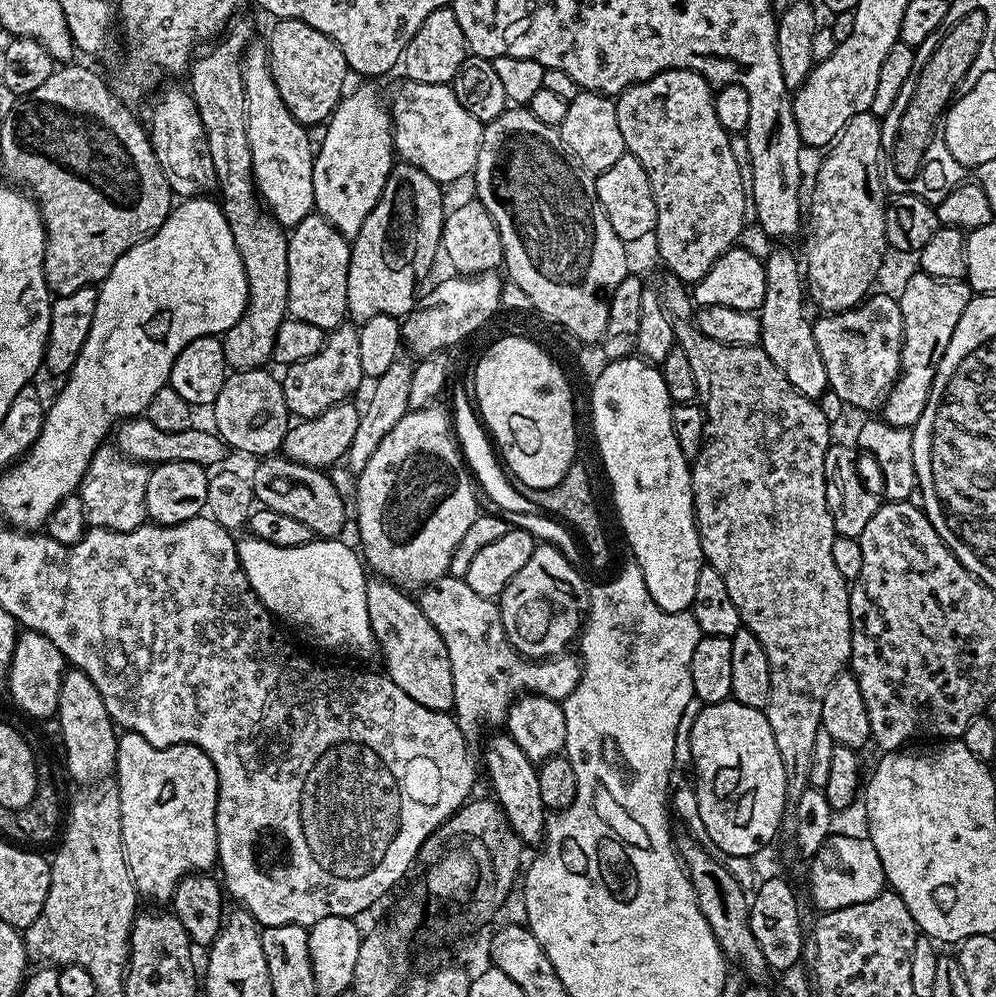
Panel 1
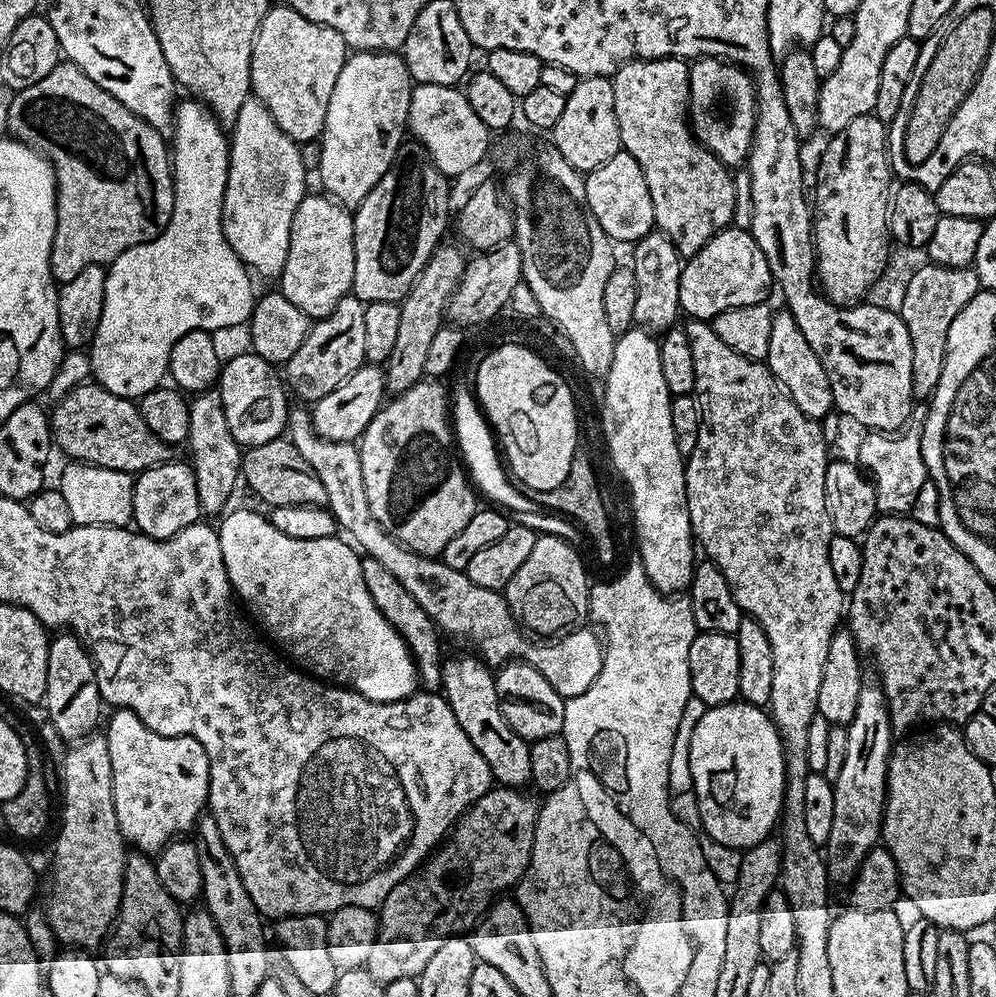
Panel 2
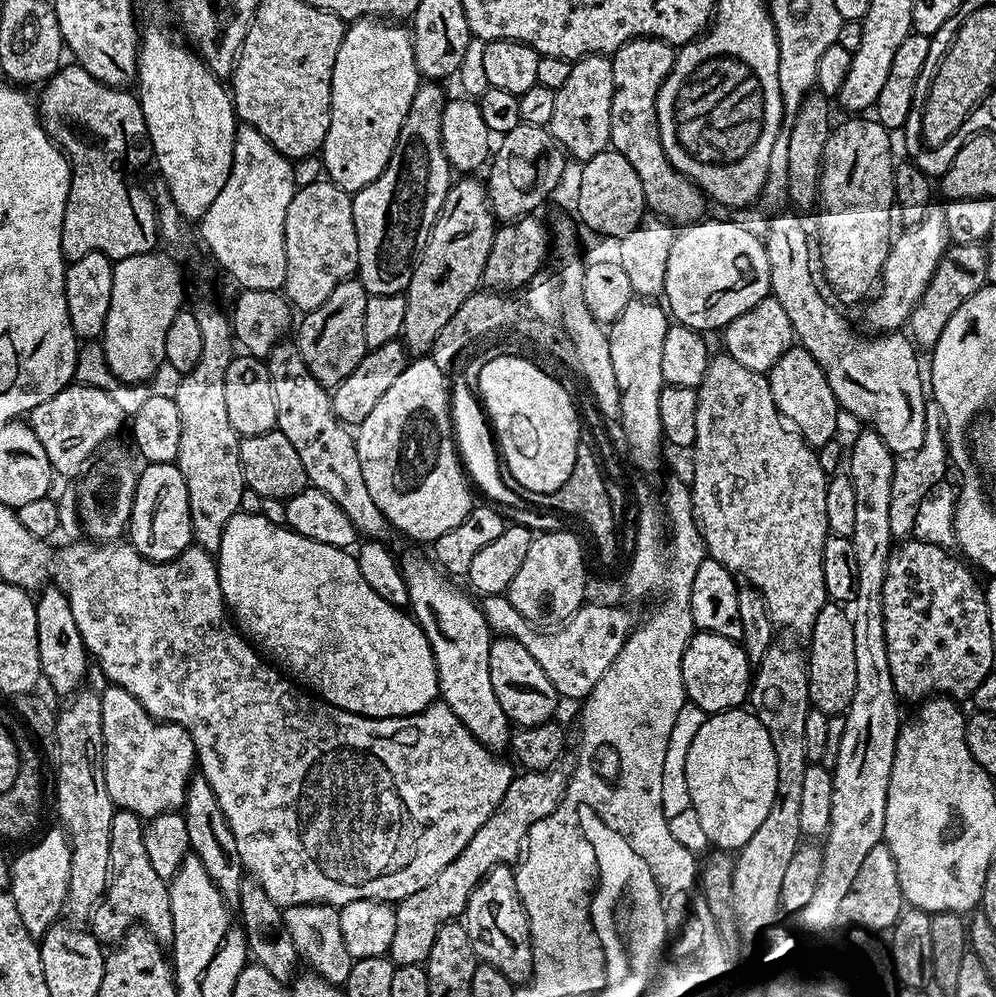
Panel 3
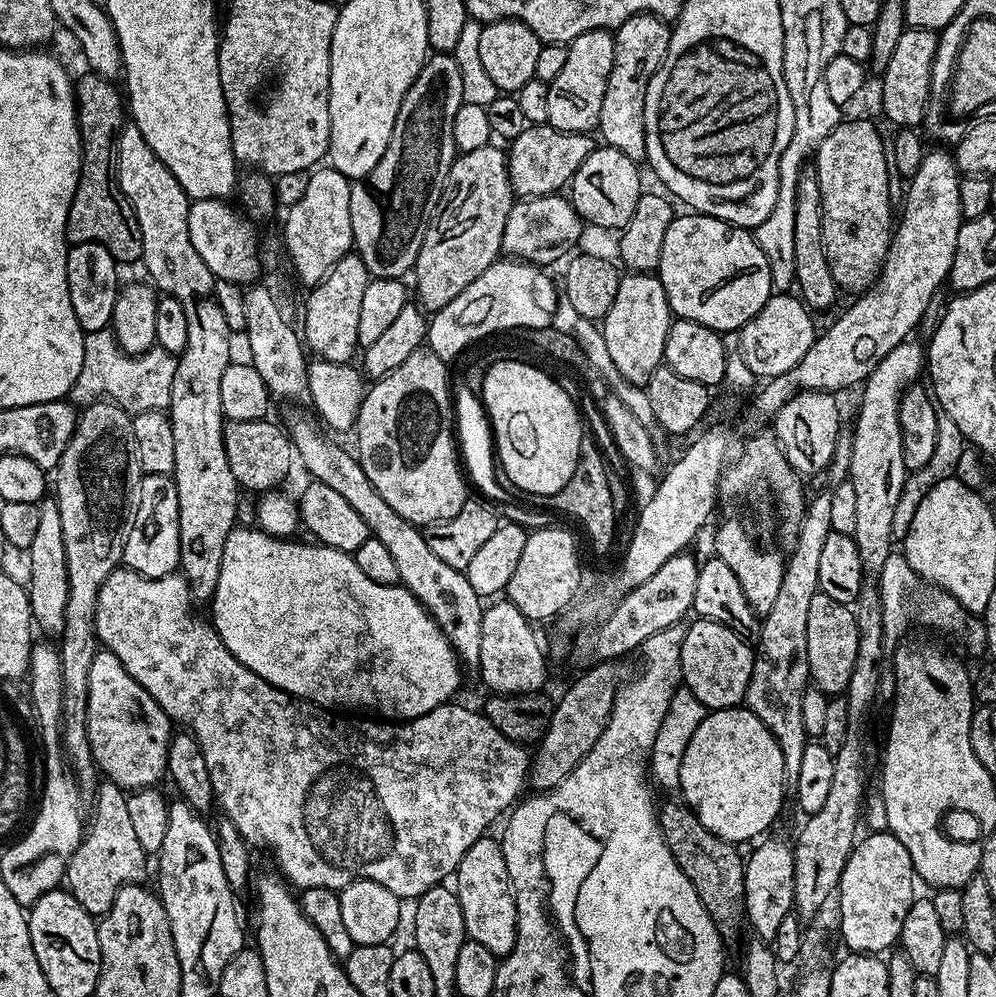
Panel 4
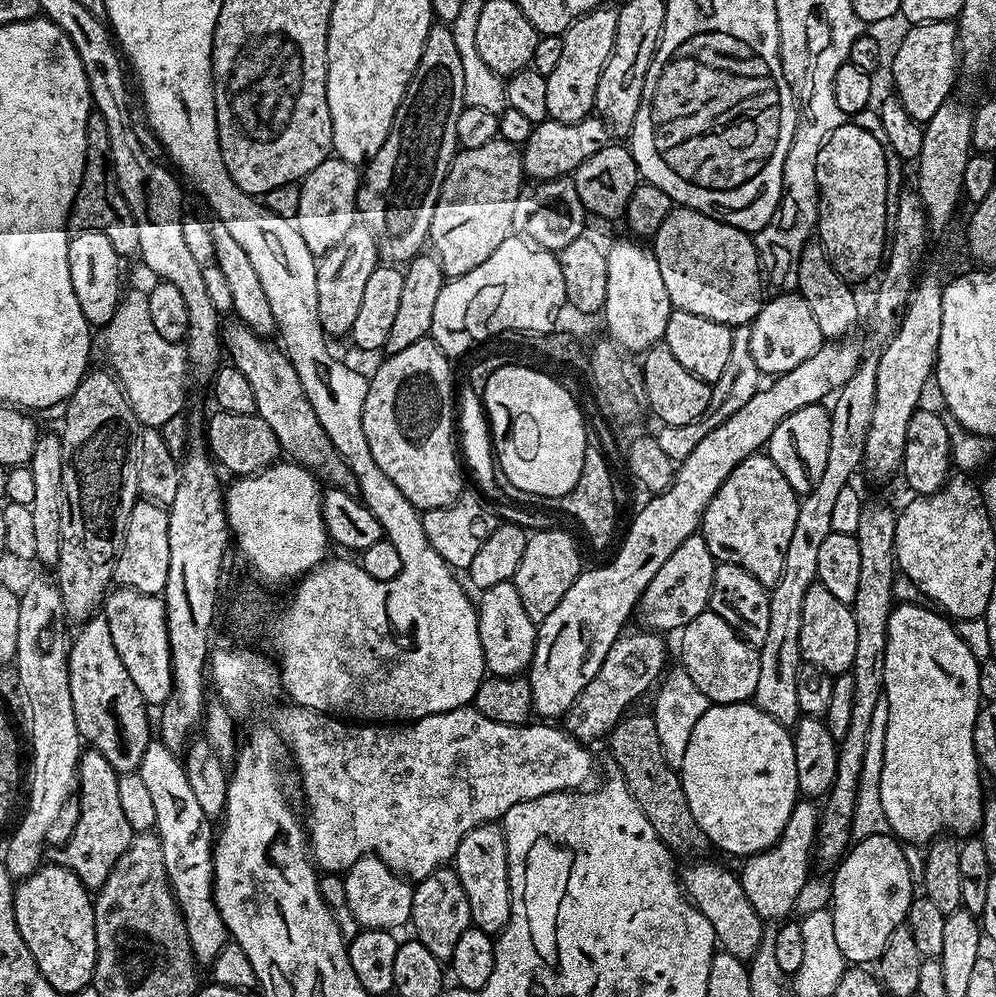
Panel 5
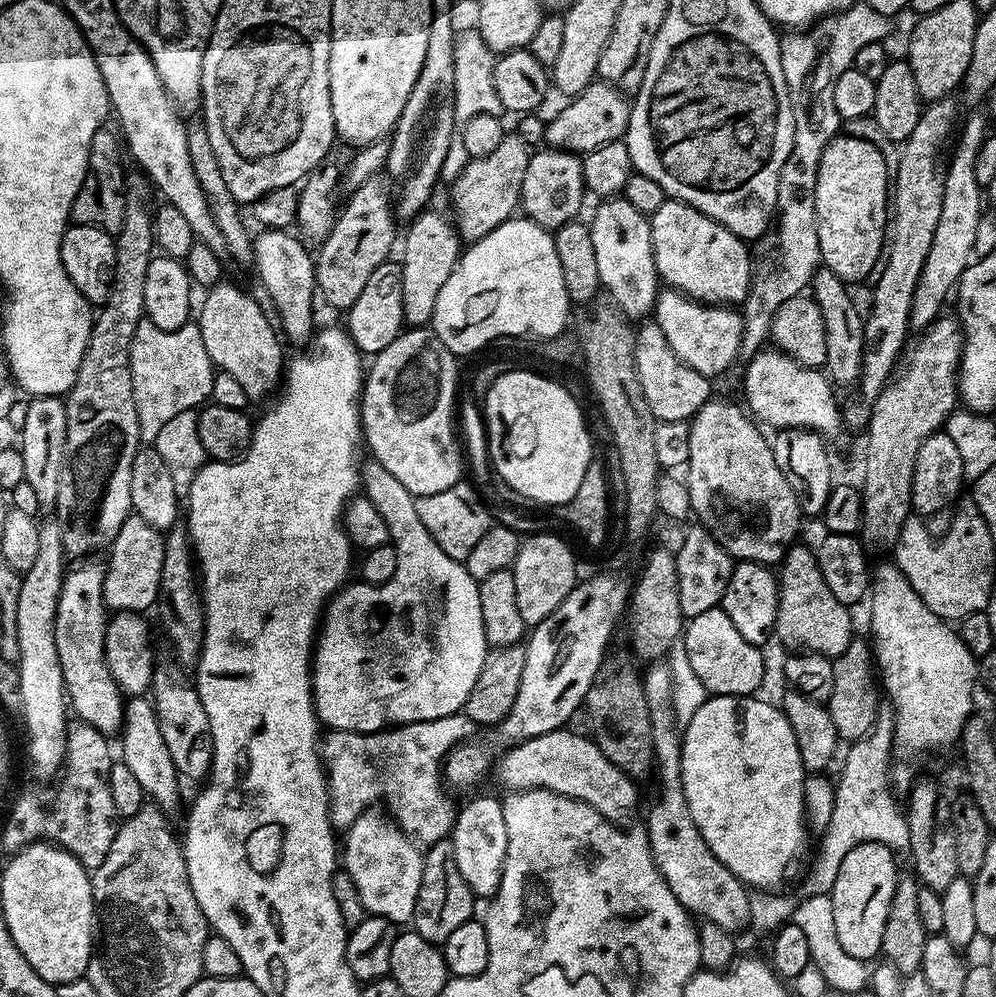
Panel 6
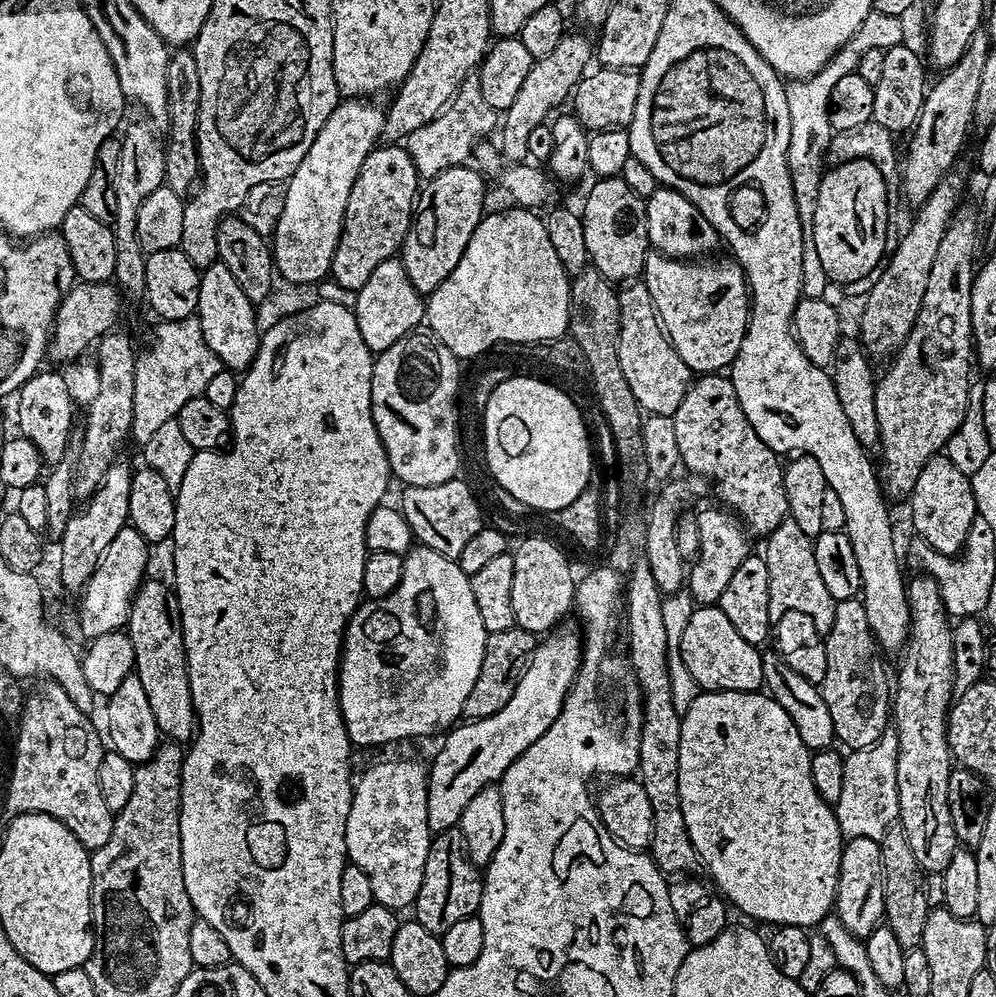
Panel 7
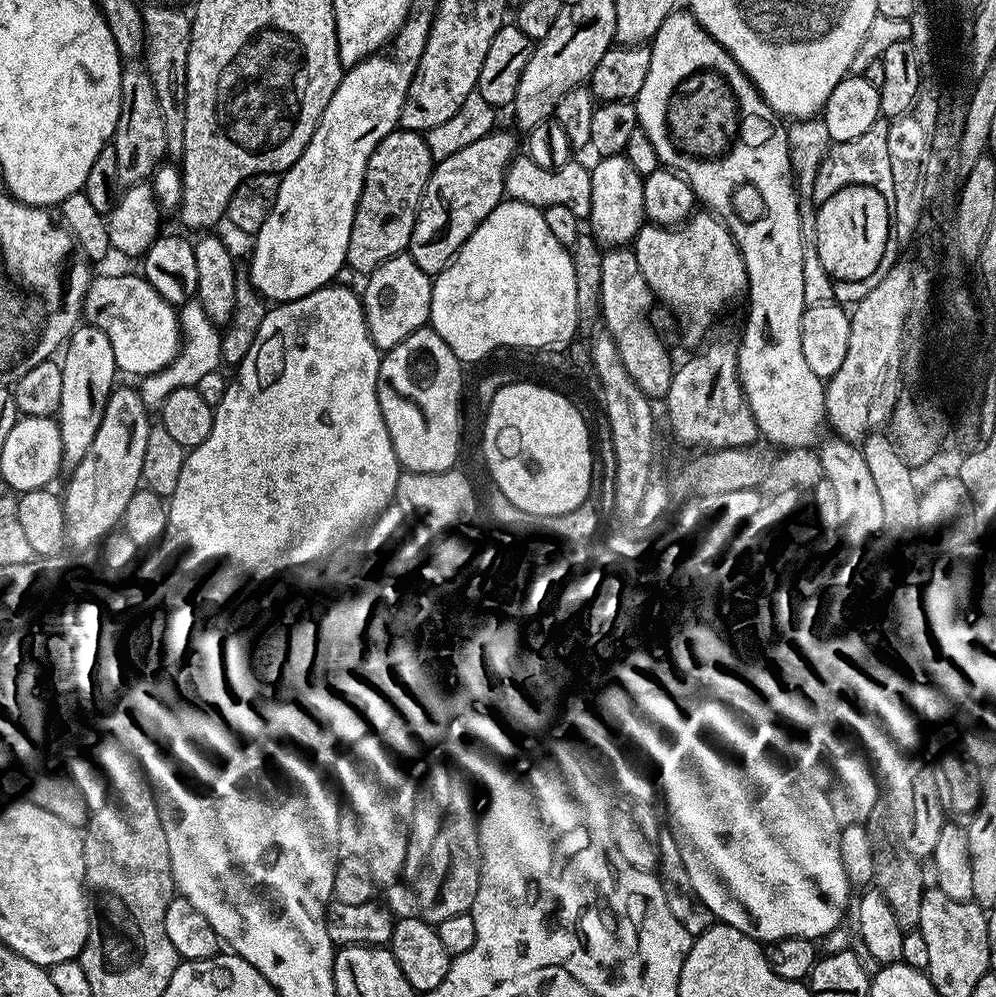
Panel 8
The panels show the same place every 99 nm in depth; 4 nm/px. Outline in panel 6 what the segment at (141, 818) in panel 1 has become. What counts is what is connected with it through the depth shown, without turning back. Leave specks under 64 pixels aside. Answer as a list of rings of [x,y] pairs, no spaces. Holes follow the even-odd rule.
[[[84,558],[77,564],[77,568],[69,567],[64,573],[56,611],[56,645],[62,678],[71,711],[75,715],[77,712],[83,723],[105,734],[119,733],[124,727],[126,696],[113,680],[104,653],[110,619],[104,602],[105,565],[96,558]]]

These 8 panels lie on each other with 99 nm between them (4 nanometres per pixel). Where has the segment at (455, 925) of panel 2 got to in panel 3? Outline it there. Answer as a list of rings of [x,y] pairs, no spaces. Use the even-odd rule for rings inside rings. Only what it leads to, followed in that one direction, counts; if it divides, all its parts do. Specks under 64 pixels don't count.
[[[553,766],[544,772],[524,770],[513,775],[510,786],[506,786],[506,794],[502,794],[499,806],[490,814],[490,818],[486,818],[486,822],[482,822],[482,826],[466,842],[462,852],[435,878],[426,882],[422,890],[414,890],[414,894],[395,905],[394,940],[390,949],[393,964],[399,966],[427,961],[437,930],[442,924],[463,917],[464,907],[477,882],[497,864],[511,865],[521,859],[529,826],[535,820],[549,816],[564,796],[570,776],[562,769],[563,767]]]

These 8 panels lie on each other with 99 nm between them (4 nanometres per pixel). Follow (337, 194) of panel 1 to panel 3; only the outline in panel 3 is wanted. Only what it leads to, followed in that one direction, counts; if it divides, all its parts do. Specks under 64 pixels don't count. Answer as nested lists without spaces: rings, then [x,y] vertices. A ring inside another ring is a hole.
[[[380,18],[353,20],[345,27],[332,75],[332,121],[322,149],[327,179],[349,194],[360,192],[386,170],[402,122],[422,77],[407,27]]]

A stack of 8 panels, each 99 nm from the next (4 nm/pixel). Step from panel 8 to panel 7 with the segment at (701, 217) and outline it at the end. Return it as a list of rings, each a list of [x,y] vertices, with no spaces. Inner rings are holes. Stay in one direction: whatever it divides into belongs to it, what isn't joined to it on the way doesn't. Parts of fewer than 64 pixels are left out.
[[[655,250],[644,257],[642,282],[654,298],[664,333],[693,374],[720,374],[731,369],[748,329],[750,289],[743,268],[732,258],[712,259],[716,258],[678,260]]]

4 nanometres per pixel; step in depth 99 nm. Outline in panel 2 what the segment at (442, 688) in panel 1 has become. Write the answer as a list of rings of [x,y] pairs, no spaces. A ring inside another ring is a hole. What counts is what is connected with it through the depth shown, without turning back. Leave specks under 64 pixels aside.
[[[364,558],[361,561],[358,565],[360,578],[366,582],[366,590],[370,590],[370,598],[374,598],[374,606],[382,610],[386,622],[390,622],[390,626],[394,626],[394,630],[398,630],[398,634],[407,642],[412,652],[412,660],[416,663],[419,683],[428,690],[439,689],[444,678],[444,666],[442,655],[440,656],[442,636],[436,623],[428,617],[426,610],[422,610],[422,606],[418,606],[418,602],[414,602],[410,590],[406,590],[406,586],[402,586],[402,582],[394,578],[394,574],[388,573],[381,564],[373,560]]]

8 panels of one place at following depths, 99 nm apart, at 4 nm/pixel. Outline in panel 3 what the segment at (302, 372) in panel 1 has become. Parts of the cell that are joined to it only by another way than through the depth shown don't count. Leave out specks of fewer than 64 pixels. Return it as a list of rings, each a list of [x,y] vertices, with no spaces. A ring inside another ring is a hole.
[[[358,278],[343,280],[322,306],[303,313],[299,317],[295,329],[294,343],[302,354],[302,362],[318,378],[318,382],[329,390],[335,389],[350,374],[354,374],[354,366],[362,362],[364,353],[369,351],[366,346],[365,319],[366,302],[369,294]],[[301,319],[301,320],[300,320]],[[300,324],[300,329],[299,328]]]

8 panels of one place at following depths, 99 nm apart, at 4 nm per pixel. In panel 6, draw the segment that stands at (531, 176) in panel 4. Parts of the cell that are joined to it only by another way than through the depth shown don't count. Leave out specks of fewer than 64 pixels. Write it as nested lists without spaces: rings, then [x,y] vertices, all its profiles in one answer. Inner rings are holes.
[[[599,78],[586,86],[579,96],[573,96],[556,117],[547,121],[544,144],[562,148],[565,152],[587,154],[615,140],[624,140],[628,131],[632,106],[629,97],[612,84]]]

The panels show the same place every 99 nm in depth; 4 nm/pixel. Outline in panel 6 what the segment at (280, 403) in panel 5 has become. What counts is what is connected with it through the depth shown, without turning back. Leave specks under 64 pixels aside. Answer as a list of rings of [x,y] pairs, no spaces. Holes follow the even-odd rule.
[[[213,284],[203,295],[204,301],[201,304],[199,301],[198,304],[198,323],[202,330],[202,342],[206,342],[206,354],[210,354],[213,365],[219,371],[234,377],[242,385],[242,390],[246,390],[249,401],[256,402],[267,392],[275,393],[281,387],[286,371],[286,355],[284,356],[284,348],[280,345],[281,337],[278,335],[277,325],[273,321],[272,325],[267,314],[260,309],[259,302],[254,297],[247,296],[236,284]]]

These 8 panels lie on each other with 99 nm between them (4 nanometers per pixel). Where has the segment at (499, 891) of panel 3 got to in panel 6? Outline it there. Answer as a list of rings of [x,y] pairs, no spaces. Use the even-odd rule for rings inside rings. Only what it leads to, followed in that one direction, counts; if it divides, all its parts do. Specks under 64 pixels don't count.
[[[492,796],[474,797],[465,808],[461,807],[457,811],[456,821],[452,823],[450,839],[458,874],[466,878],[466,886],[470,886],[473,897],[491,898],[495,896],[502,882],[506,846],[508,845],[503,803]]]

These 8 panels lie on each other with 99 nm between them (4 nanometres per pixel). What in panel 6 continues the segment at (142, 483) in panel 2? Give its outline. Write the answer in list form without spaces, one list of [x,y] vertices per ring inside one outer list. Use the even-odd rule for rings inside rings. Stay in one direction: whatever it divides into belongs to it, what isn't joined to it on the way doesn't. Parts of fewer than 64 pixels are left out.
[[[135,514],[126,517],[110,545],[104,569],[104,602],[109,609],[144,614],[152,603],[157,603],[164,561],[164,541],[162,532],[142,517]]]

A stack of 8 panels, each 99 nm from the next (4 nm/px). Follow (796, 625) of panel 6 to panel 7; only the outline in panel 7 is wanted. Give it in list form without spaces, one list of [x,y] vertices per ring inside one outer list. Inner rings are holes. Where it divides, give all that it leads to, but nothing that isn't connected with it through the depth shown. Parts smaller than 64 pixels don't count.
[[[786,519],[781,522],[769,536],[768,544],[762,549],[766,570],[770,574],[770,618],[780,622],[787,612],[797,612],[805,616],[820,634],[827,634],[834,626],[834,610],[838,601],[826,590],[822,574],[818,574],[818,562],[814,562],[813,537],[802,534],[798,522]]]

